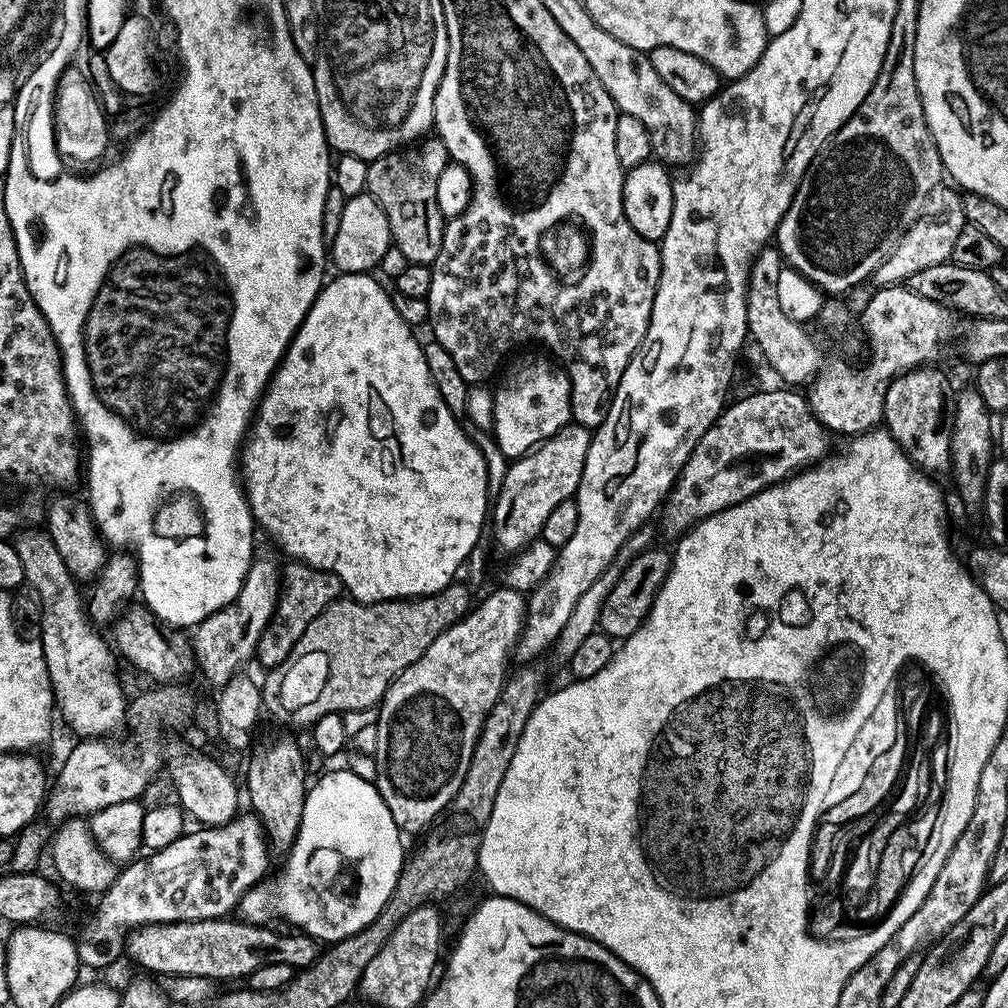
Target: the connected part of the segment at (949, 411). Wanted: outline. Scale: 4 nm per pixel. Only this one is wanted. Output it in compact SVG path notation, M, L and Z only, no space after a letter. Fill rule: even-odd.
M925 366L896 376L894 382L890 384L890 390L886 390L882 421L886 431L895 438L897 447L903 449L917 469L932 476L938 476L942 470L947 471L951 465L954 414L957 412L956 388L938 369L939 367L936 366Z

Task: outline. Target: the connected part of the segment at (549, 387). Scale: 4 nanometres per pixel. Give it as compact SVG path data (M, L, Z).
M547 355L536 356L516 364L504 376L500 385L495 385L494 422L490 429L496 435L496 444L507 458L528 455L545 440L558 434L572 420L572 383L567 372L555 359Z

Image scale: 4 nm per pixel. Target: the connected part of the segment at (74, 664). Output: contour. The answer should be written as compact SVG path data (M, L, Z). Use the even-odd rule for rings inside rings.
M29 526L13 532L12 548L22 562L27 587L32 587L40 603L40 644L44 661L48 667L48 678L52 686L58 716L65 720L80 738L104 738L126 720L124 688L116 677L117 653L113 645L99 636L88 619L82 588L76 577L70 574L58 546L40 526Z

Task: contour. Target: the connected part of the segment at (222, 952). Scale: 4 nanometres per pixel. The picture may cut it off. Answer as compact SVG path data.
M240 918L232 919L141 924L128 934L127 959L132 959L140 970L157 977L193 976L217 982L240 982L262 966L285 964L294 970L308 968L322 951L316 937L306 932L296 930L291 933L293 936L279 936L272 926L249 924Z

